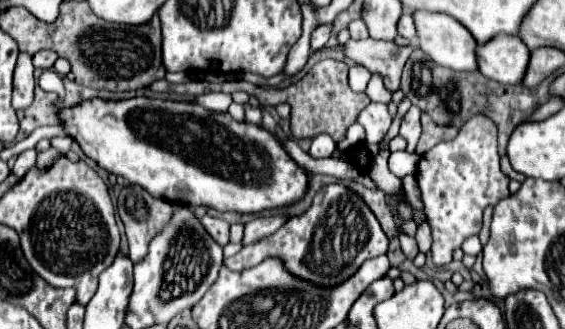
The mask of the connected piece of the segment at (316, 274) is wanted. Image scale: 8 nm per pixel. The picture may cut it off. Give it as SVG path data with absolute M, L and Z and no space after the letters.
M329 185L315 195L313 205L305 215L289 219L289 223L277 233L269 235L269 239L261 239L261 243L243 247L235 257L225 259L223 263L231 271L243 271L257 265L265 257L277 255L285 261L293 275L301 275L301 279L321 285L333 285L353 275L363 261L387 253L387 245L389 239L369 207L349 189L341 185Z

